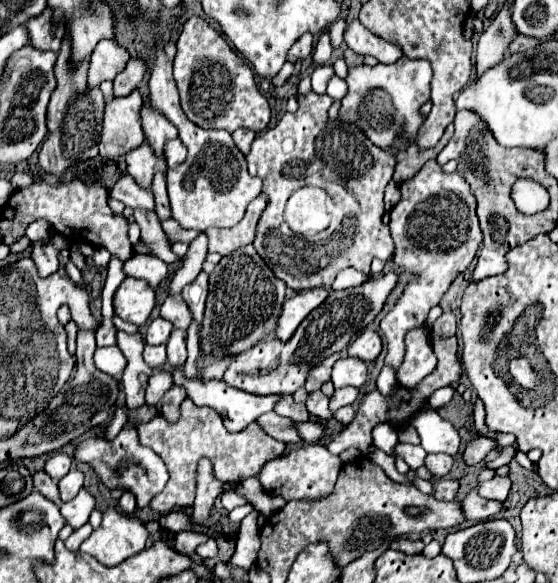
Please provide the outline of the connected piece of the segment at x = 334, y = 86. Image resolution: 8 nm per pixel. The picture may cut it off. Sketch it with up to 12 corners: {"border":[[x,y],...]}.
{"border":[[333,76],[327,94],[341,100],[347,94],[345,80]]}

